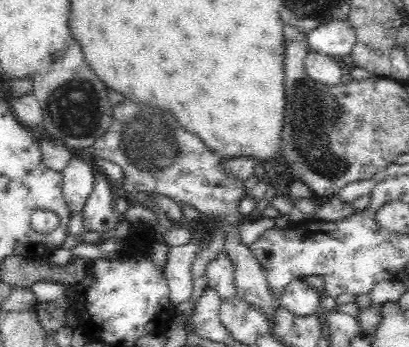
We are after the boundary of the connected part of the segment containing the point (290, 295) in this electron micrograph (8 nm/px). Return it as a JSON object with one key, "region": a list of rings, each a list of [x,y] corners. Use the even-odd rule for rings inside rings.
{"region":[[[304,278],[292,280],[284,294],[280,296],[282,308],[286,308],[292,316],[318,316],[320,314],[320,302],[318,302],[318,290],[312,290]]]}

